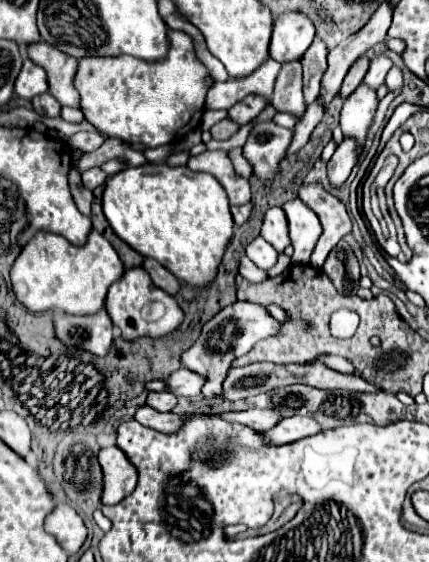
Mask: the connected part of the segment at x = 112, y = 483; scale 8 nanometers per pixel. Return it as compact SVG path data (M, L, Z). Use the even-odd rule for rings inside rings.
M116 446L102 448L98 452L98 462L102 466L102 504L118 504L122 498L126 498L134 486L136 486L136 468L130 464L128 458L124 458L124 452L120 452Z

